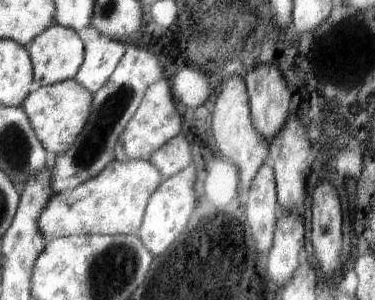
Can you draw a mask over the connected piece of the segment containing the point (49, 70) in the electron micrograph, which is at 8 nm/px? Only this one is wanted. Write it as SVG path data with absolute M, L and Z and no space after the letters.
M55 22L29 45L29 54L35 67L35 80L38 86L56 85L58 82L76 77L79 66L83 64L83 42L71 27L63 28Z

